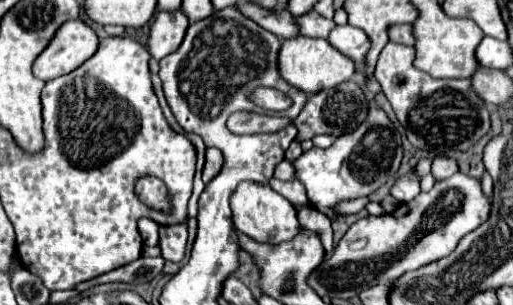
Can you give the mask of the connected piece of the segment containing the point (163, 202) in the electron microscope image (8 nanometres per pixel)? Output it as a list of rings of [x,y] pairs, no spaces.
[[[142,178],[142,180],[138,180],[136,192],[138,192],[138,196],[140,196],[140,200],[144,204],[148,204],[148,206],[152,204],[158,210],[168,208],[168,194],[166,194],[164,184],[158,178]]]

